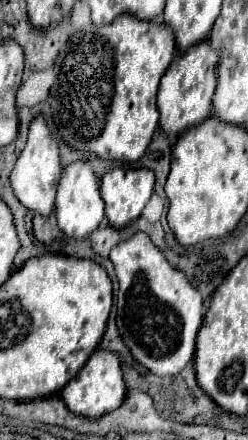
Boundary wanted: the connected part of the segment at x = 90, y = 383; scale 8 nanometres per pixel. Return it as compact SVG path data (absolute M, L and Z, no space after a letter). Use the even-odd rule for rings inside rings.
M97 349L89 357L89 361L83 365L83 369L77 373L77 377L73 377L73 381L69 381L65 385L65 389L61 391L61 397L63 397L65 405L69 405L71 413L77 413L77 415L89 417L89 419L97 419L97 417L117 409L121 405L121 401L125 399L125 393L127 393L127 389L123 383L119 357L111 351Z

